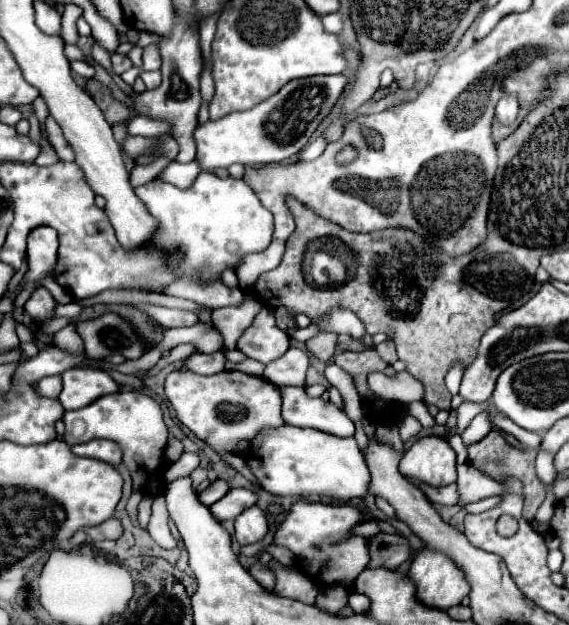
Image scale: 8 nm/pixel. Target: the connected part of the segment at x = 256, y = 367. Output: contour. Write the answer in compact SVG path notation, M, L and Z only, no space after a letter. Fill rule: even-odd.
M247 358L241 363L233 363L228 360L225 363L225 370L243 371L243 373L257 375L257 377L259 377L259 375L263 375L263 369L265 369L265 365L263 365L263 363L251 358Z

